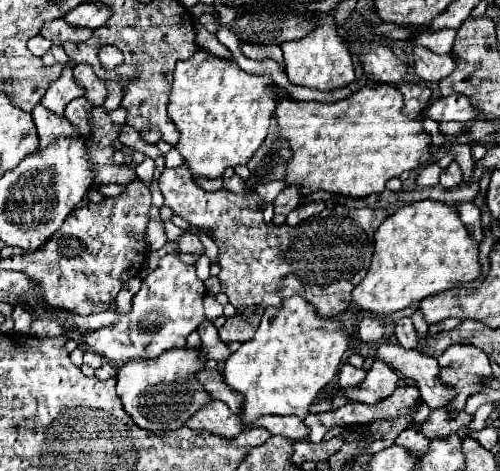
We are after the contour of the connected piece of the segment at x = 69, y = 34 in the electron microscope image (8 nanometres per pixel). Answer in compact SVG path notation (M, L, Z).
M56 18L52 22L46 22L42 24L40 28L40 36L42 38L49 38L53 42L65 42L66 40L72 40L72 42L84 42L88 40L92 34L90 28L76 28L76 26L70 26L68 22L64 22L62 18Z

